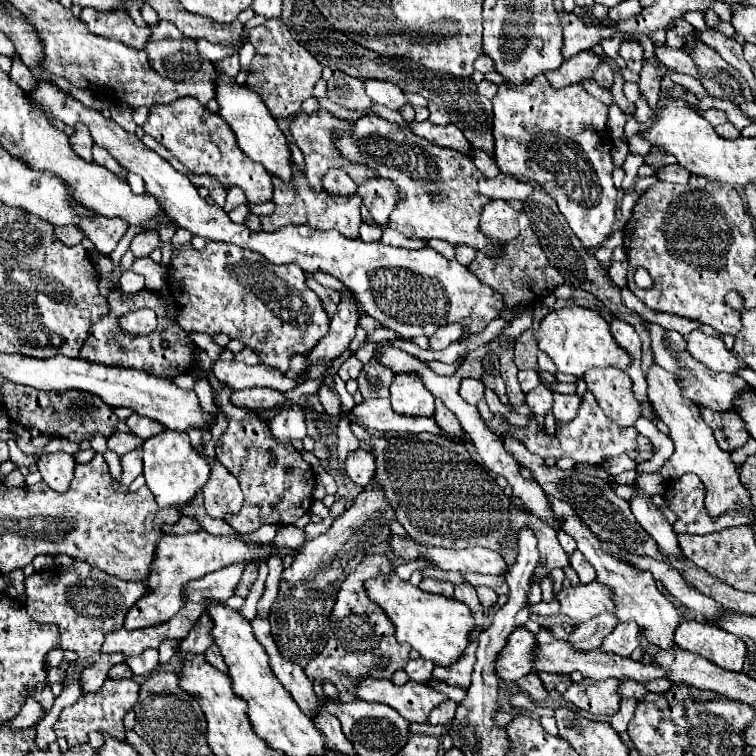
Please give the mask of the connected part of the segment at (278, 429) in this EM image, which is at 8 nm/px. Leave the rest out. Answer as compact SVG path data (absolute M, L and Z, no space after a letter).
M291 405L289 409L283 409L271 419L271 435L281 445L289 445L293 439L303 441L307 437L305 427L305 413L301 407Z

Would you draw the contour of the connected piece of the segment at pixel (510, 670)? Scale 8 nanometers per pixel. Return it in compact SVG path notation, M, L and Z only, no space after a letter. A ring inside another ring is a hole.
M517 627L503 649L497 661L497 675L505 681L517 681L523 675L535 671L537 661L537 639L525 627Z

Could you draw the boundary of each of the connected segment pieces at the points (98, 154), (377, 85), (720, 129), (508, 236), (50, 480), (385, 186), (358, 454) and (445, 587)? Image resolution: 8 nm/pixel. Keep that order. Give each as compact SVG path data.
M95 145L95 149L93 149L93 159L95 159L95 163L99 163L99 165L103 165L103 167L107 167L111 173L115 173L115 175L127 175L129 171L125 169L125 167L121 167L103 147L99 147L99 145Z
M363 79L363 85L365 85L365 89L367 89L367 95L369 95L375 103L379 103L379 105L385 105L385 107L389 107L389 109L399 109L401 105L407 103L403 91L401 91L397 85L393 85L393 83L375 81L375 79L373 79L373 81Z
M723 123L723 125L717 125L715 127L715 131L721 135L721 137L725 137L725 139L737 139L739 135L741 135L741 131L733 125L733 123Z
M489 201L485 205L485 213L481 215L479 227L487 239L499 243L509 243L519 235L517 213L505 201Z
M63 451L59 453L45 453L37 461L39 473L43 475L43 481L59 491L65 493L73 481L73 469L75 469L75 457L67 455Z
M373 179L371 185L367 185L367 205L369 205L369 211L371 211L371 217L377 225L383 225L393 207L395 207L395 201L397 201L397 195L399 191L395 189L395 185L391 181L383 181L383 179Z
M357 449L347 455L345 471L349 479L361 487L367 487L371 483L371 477L375 473L375 461L373 455L367 449Z
M423 579L419 583L419 589L427 591L427 593L433 593L433 595L443 595L447 599L453 597L453 585L445 583L445 581L437 581L437 579Z

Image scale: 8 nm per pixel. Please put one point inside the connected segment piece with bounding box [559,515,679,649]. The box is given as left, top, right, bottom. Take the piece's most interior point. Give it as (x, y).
(636, 597)

